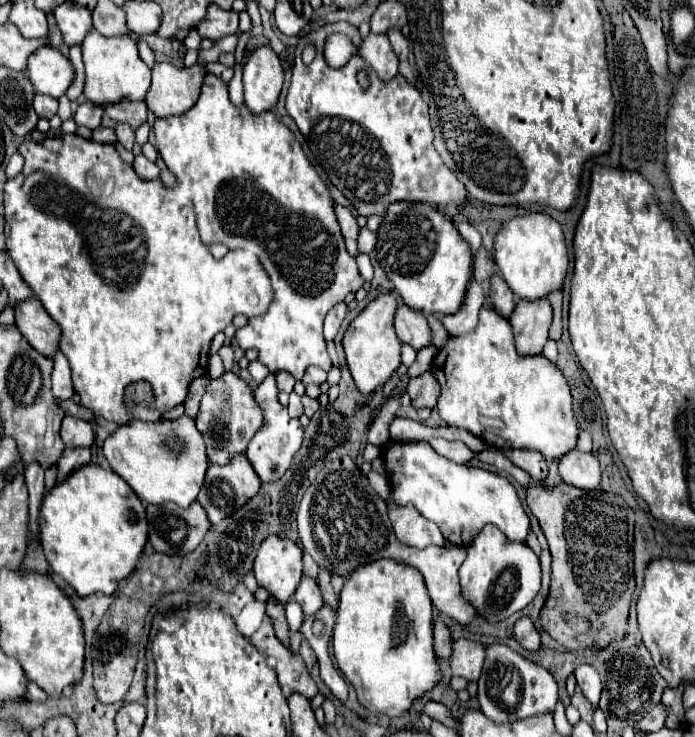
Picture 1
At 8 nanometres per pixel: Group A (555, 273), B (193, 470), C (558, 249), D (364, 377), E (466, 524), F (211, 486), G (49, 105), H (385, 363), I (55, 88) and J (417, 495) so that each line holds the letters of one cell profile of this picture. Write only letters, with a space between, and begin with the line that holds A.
A C
B
D H
E J
F
G
I

